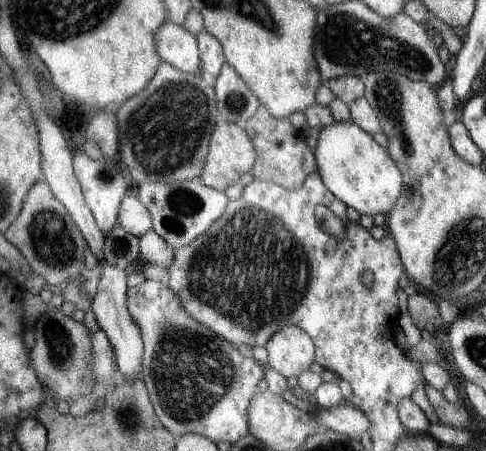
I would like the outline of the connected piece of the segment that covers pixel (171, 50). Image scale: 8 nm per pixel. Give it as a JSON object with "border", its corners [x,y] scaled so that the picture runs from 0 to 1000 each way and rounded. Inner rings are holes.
{"border":[[[348,47],[331,58],[321,84],[325,115],[337,135],[374,160],[412,169],[418,151],[405,82],[374,55]]]}

